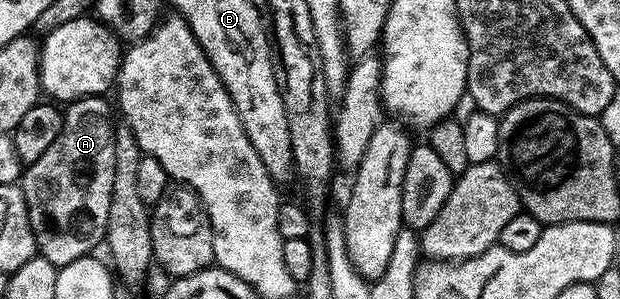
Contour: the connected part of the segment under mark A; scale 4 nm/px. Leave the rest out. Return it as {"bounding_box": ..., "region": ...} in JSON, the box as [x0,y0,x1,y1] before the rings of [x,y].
{"bounding_box":[21,96,116,269],"region":[[[86,96],[80,100],[72,100],[62,109],[63,125],[61,126],[61,134],[53,141],[53,146],[49,146],[49,150],[45,150],[45,154],[41,154],[41,158],[37,158],[37,162],[26,165],[21,172],[21,187],[23,190],[23,198],[27,205],[27,213],[29,214],[29,226],[31,233],[35,239],[35,247],[38,255],[49,258],[49,262],[53,262],[55,267],[60,269],[69,262],[77,262],[77,258],[92,255],[96,251],[95,247],[104,243],[107,234],[107,223],[109,222],[109,198],[113,194],[113,166],[115,165],[115,130],[116,121],[111,121],[111,108],[106,104],[103,96]]]}

